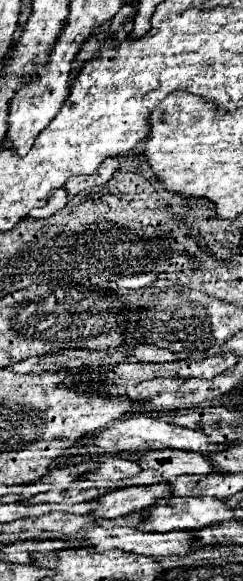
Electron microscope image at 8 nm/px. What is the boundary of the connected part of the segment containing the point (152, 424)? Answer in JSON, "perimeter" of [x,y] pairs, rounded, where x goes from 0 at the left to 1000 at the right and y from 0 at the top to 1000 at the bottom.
{"perimeter":[[[568,713],[568,716],[502,716],[486,723],[469,723],[461,737],[436,737],[412,747],[379,750],[387,768],[412,768],[428,775],[486,775],[486,778],[601,778],[601,775],[675,775],[675,771],[733,771],[733,775],[790,775],[790,778],[881,778],[881,775],[914,775],[914,764],[864,764],[848,757],[848,750],[823,740],[774,740],[749,733],[716,733],[691,726],[667,726],[650,719],[601,716],[601,713]]]}

